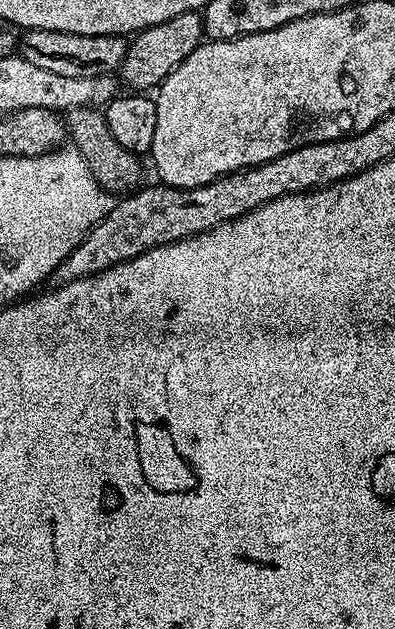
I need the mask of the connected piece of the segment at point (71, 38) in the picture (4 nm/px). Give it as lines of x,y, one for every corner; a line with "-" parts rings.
28,29
21,37
21,55
33,63
33,67
70,77
105,77
114,74
127,53
127,47
128,42
119,35
77,35
60,29

